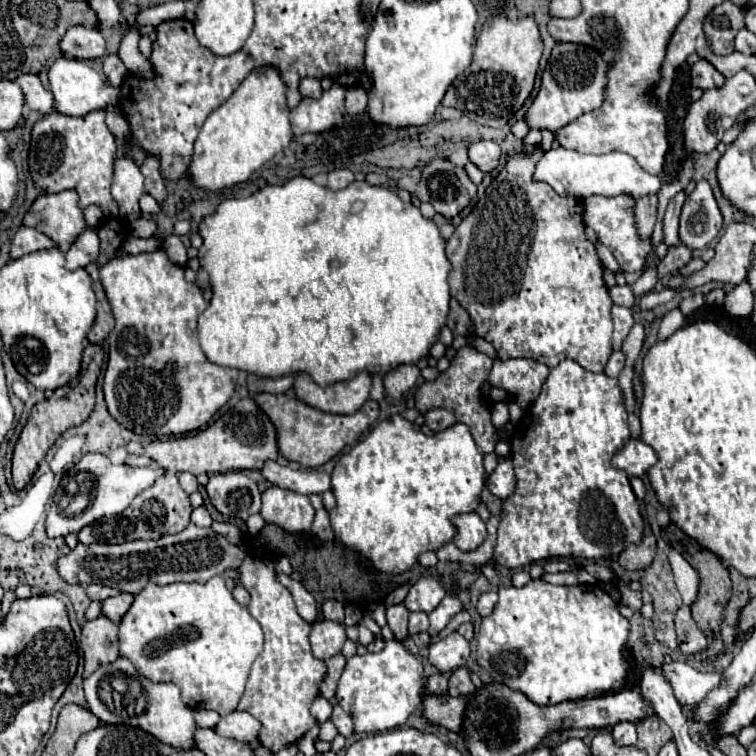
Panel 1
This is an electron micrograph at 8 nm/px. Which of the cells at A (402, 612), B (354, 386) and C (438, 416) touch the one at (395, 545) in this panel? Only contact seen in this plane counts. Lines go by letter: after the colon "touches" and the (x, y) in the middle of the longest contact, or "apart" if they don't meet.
A: apart
B: apart
C: touches (446, 427)

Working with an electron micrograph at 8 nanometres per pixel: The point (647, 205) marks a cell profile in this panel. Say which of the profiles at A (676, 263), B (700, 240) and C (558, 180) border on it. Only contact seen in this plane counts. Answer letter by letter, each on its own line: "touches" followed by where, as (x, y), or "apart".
A: apart
B: apart
C: touches (645, 195)

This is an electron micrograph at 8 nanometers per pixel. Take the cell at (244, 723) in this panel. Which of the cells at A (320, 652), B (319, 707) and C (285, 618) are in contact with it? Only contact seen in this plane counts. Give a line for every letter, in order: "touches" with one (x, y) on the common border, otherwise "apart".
A: apart
B: apart
C: touches (253, 717)

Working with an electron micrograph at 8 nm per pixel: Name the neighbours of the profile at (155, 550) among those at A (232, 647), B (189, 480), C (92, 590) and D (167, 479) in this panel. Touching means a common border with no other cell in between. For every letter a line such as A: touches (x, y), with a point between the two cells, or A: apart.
A: touches (183, 581)
B: apart
C: touches (104, 585)
D: touches (135, 539)

